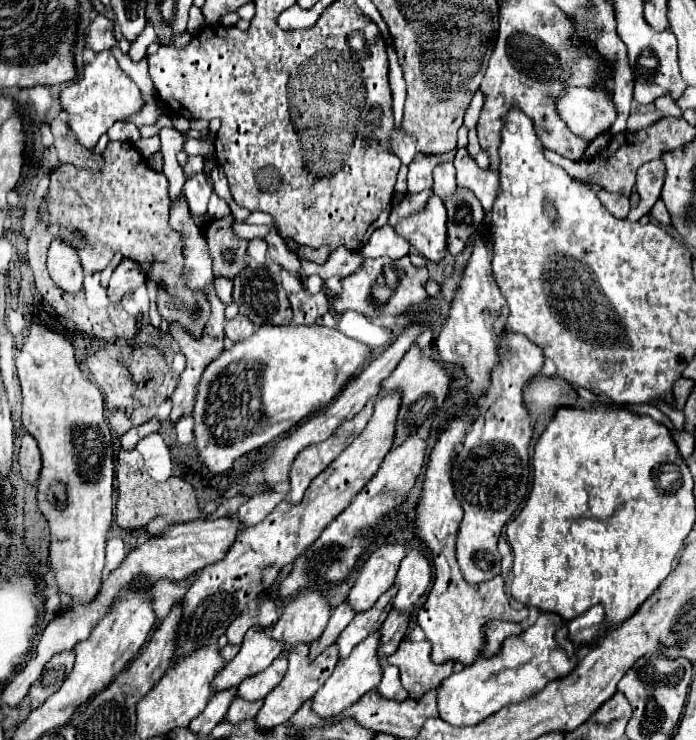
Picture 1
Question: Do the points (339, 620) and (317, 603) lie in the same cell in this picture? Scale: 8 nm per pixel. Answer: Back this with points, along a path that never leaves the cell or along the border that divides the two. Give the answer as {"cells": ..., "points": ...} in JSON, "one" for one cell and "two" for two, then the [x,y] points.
{"cells":"two","points":[[310,645],[317,638],[320,638],[320,635],[325,631],[332,614],[332,609]]}

